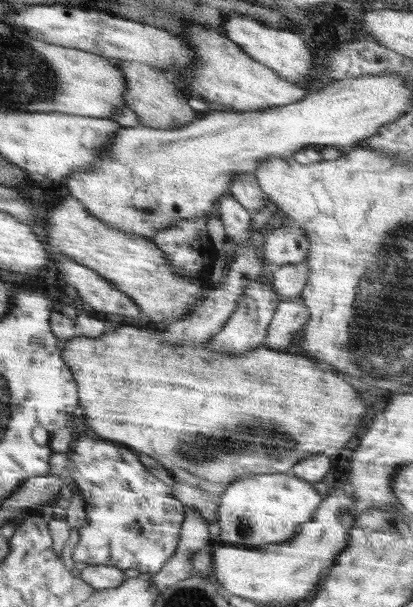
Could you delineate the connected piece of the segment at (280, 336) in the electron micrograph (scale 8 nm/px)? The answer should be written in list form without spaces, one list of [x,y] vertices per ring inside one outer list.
[[[301,297],[293,301],[282,299],[268,326],[264,346],[274,351],[287,351],[290,343],[294,341],[294,334],[304,330],[308,316],[310,315]]]

